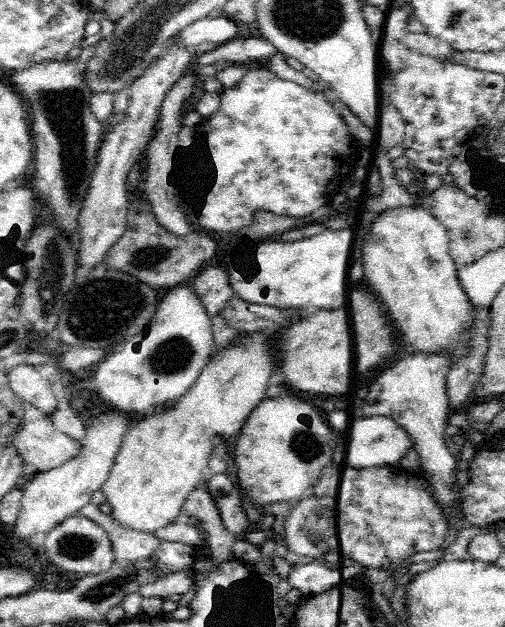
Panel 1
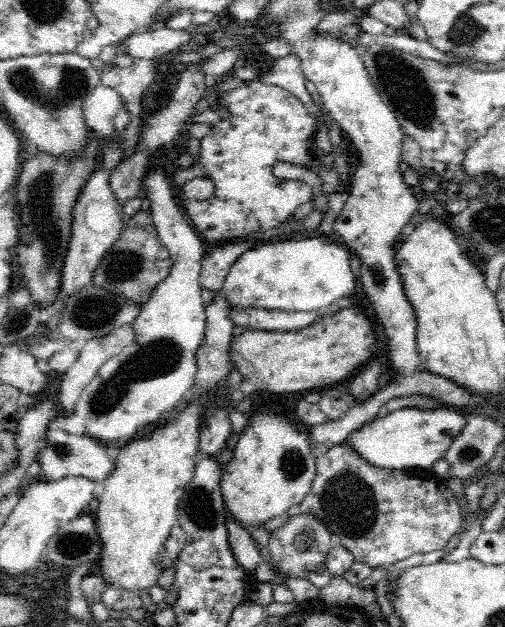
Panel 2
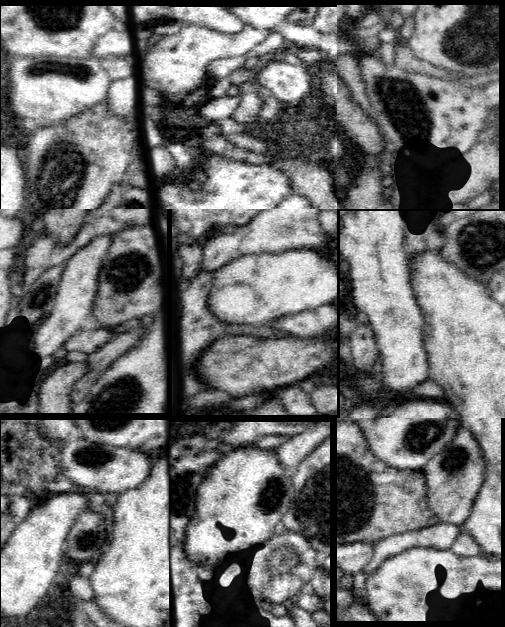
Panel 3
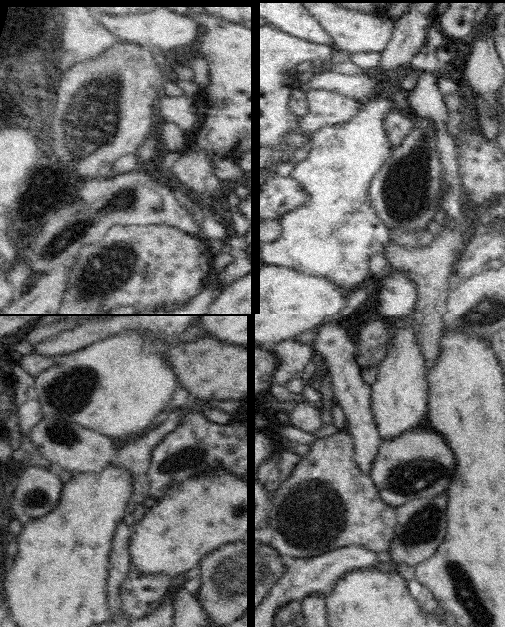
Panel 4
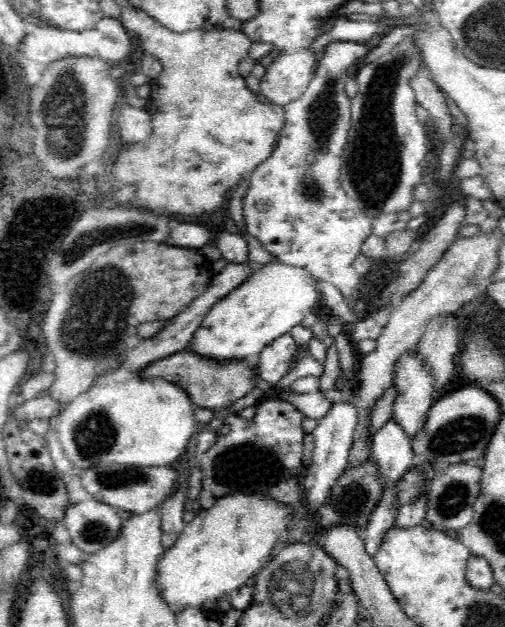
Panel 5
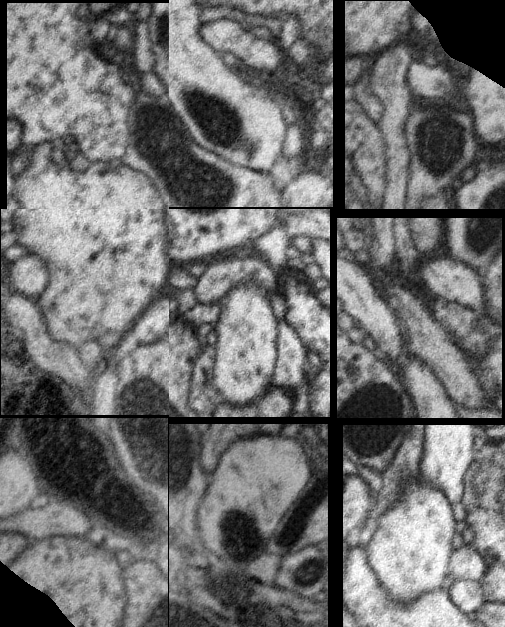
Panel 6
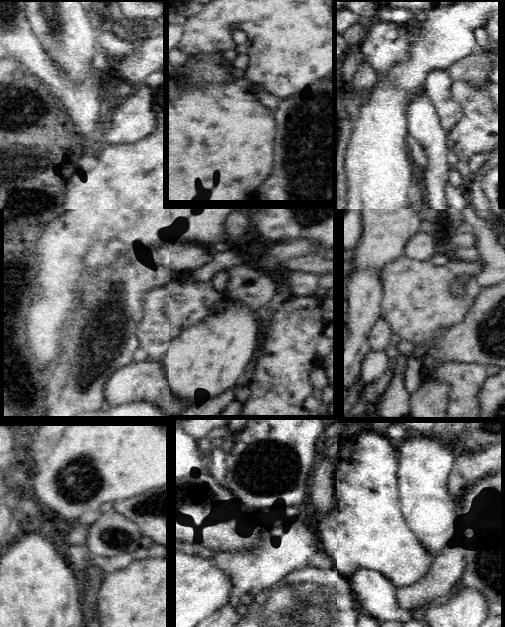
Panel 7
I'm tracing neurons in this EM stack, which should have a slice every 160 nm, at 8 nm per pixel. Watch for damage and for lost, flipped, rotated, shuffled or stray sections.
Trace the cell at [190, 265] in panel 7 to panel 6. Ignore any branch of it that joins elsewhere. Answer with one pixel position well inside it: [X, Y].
[161, 316]

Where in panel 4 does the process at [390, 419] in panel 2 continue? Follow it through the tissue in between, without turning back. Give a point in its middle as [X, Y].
[420, 464]

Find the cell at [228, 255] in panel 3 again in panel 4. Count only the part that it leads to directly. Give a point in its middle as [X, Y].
[333, 236]

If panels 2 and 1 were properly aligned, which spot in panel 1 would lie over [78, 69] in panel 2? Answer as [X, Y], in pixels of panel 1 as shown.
[86, 70]

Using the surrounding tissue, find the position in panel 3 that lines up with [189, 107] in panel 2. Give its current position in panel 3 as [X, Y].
[174, 115]

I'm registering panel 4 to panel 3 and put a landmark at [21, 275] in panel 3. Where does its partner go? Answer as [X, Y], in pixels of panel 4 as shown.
[21, 240]

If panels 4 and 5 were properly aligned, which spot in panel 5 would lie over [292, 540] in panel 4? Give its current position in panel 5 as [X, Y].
[335, 528]

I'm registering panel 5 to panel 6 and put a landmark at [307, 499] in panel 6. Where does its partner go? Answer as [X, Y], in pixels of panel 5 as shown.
[160, 481]

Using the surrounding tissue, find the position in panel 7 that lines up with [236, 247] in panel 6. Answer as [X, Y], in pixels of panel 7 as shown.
[291, 260]

